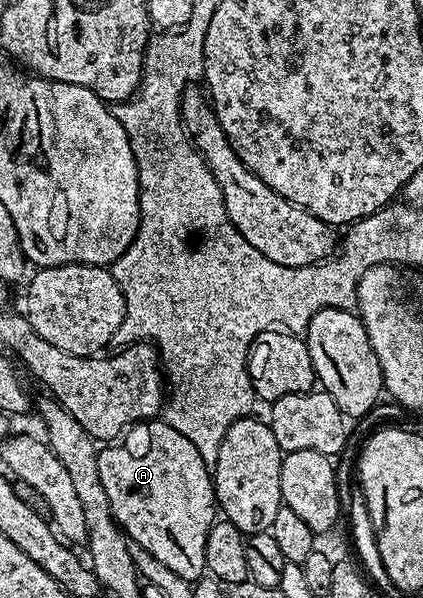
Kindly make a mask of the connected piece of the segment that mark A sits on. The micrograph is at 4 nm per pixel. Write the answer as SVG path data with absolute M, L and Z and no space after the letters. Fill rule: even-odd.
M155 417L133 424L120 441L103 446L98 464L119 528L180 577L203 578L208 533L216 522L216 500L211 468L196 453L196 445L176 433L165 418Z

